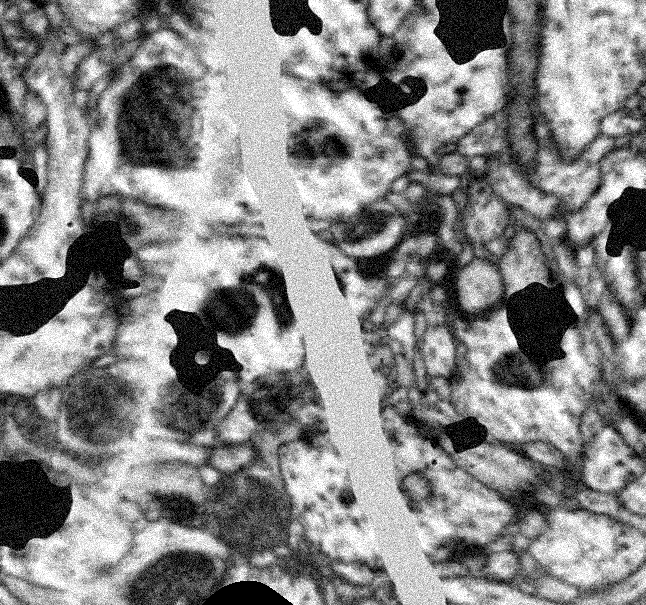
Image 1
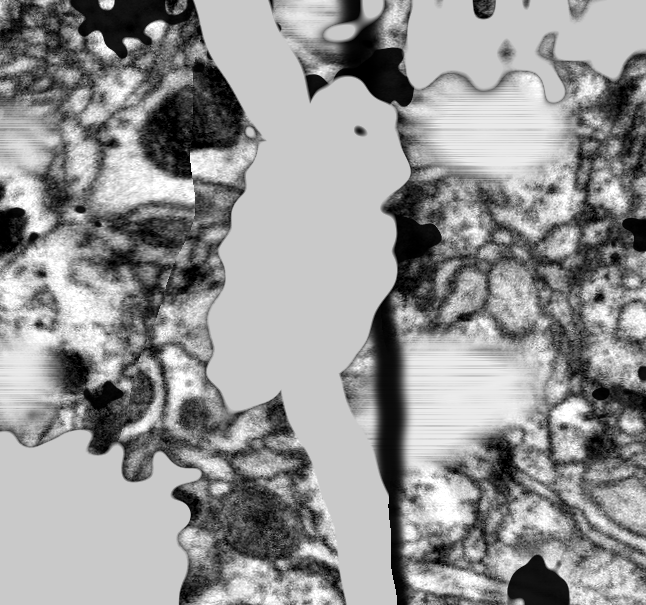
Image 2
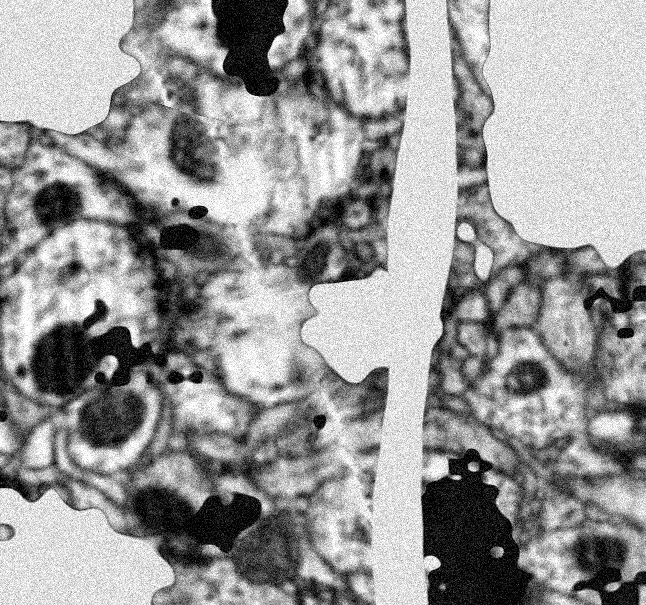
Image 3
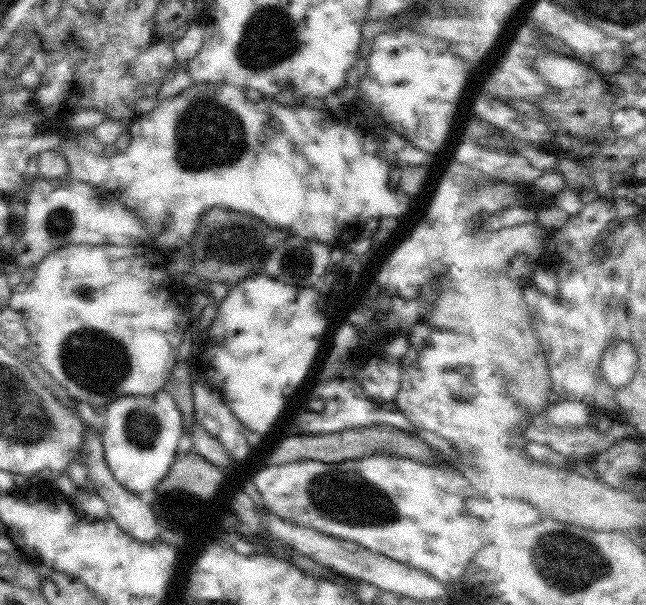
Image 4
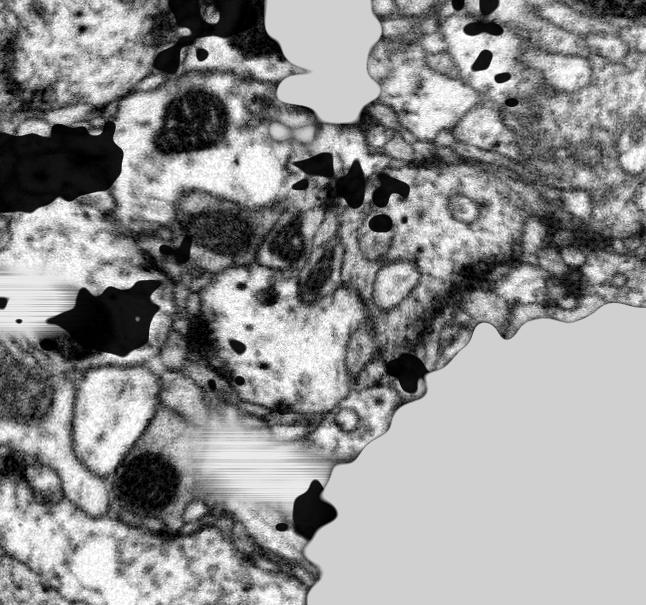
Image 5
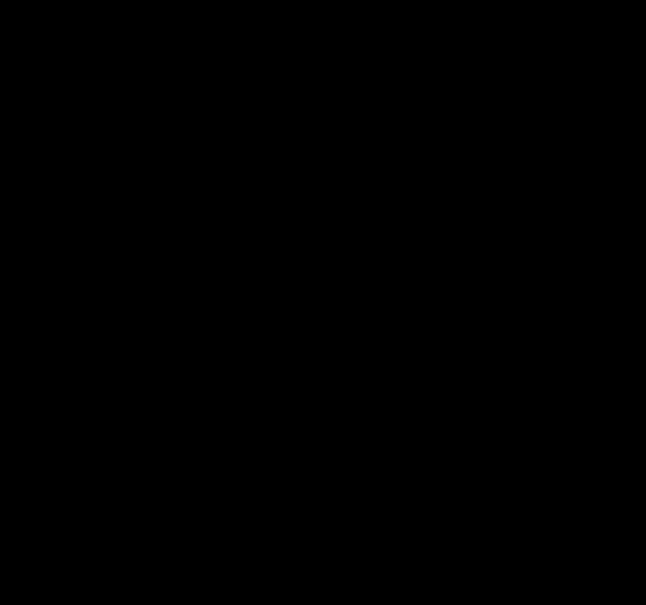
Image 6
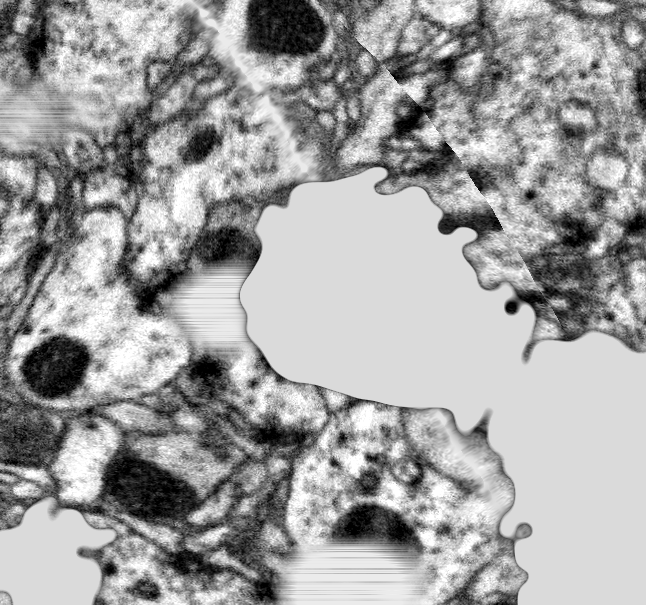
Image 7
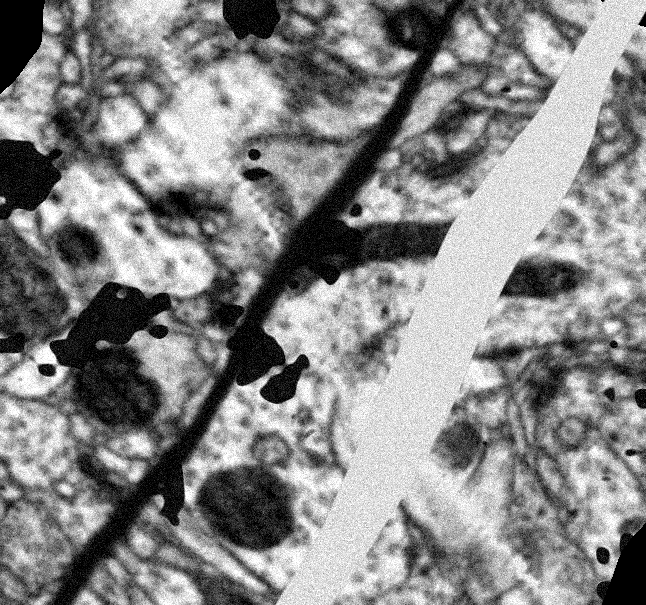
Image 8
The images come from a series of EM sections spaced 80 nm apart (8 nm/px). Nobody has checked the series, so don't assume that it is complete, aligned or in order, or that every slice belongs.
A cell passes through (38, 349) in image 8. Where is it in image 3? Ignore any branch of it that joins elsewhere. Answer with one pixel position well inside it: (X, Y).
(113, 423)

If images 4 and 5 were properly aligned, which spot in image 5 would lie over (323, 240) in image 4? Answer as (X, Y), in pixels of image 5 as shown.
(306, 215)

